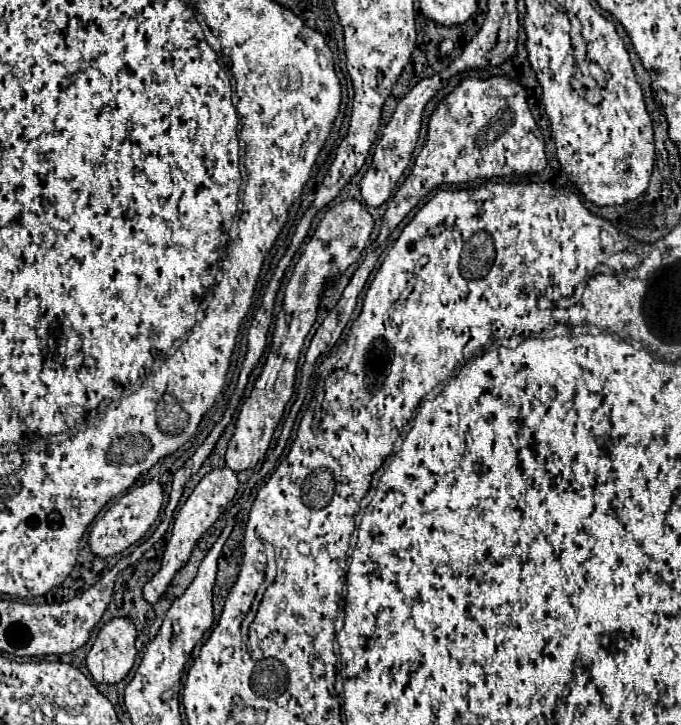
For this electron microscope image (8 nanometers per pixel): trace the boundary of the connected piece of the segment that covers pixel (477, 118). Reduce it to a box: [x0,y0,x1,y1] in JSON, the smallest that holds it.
[302,77,546,381]

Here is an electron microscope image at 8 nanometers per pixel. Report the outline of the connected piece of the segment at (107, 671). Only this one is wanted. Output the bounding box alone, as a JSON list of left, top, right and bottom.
[86,619,136,683]

